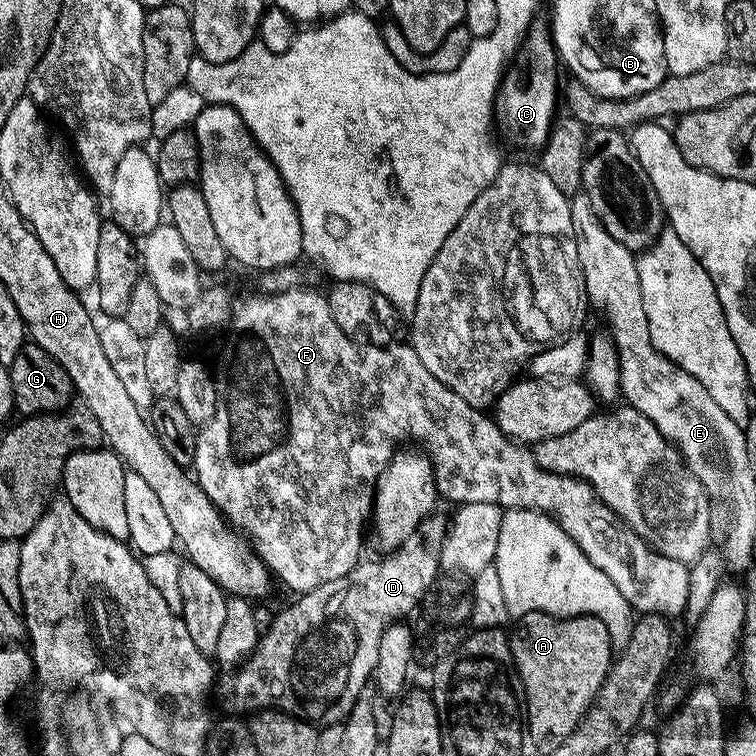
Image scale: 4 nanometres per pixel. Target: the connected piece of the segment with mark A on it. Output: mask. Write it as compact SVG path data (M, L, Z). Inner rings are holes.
M531 612L519 617L516 629L511 629L512 661L520 675L520 687L526 701L528 728L537 749L551 750L579 726L598 695L608 671L614 663L614 649L610 630L593 616L548 616L545 612Z

